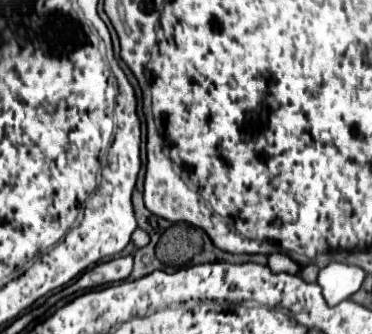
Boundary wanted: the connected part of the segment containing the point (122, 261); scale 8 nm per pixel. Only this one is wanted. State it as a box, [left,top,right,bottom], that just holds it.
[82,256,134,290]

